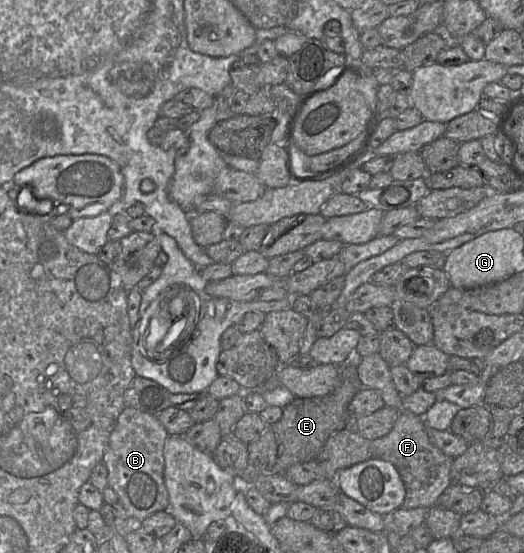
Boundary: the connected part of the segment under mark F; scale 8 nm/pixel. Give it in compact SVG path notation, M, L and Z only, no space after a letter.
M400 410L388 434L371 441L371 457L391 463L398 471L406 492L401 506L403 509L436 506L441 494L452 483L453 458L430 442L423 417L406 410Z

